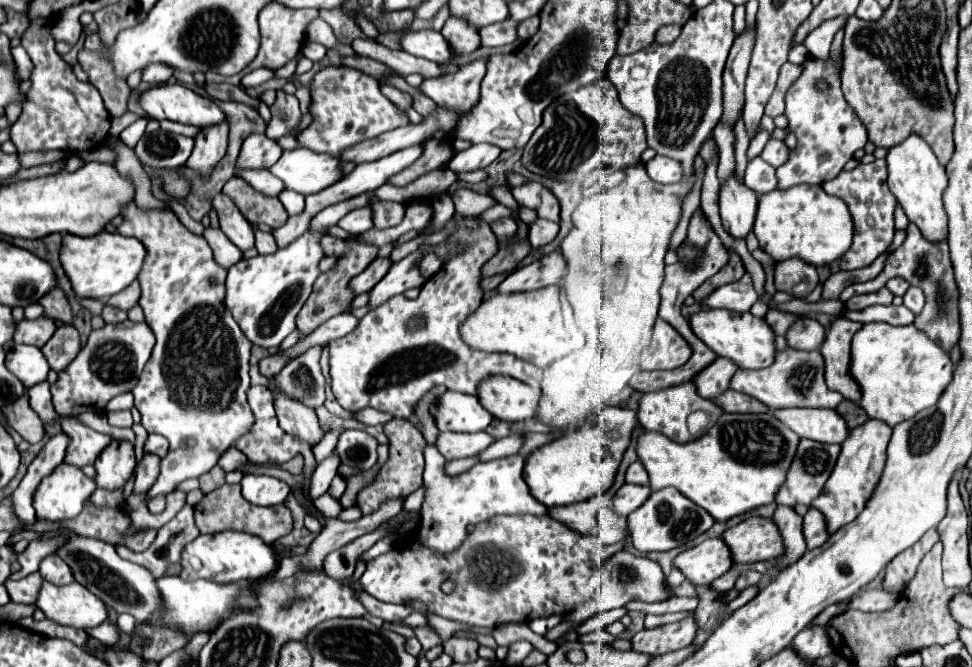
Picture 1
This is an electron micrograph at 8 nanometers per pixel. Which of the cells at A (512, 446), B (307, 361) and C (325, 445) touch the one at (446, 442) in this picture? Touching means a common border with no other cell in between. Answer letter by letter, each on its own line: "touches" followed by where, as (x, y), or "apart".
A: touches (486, 447)
B: apart
C: apart

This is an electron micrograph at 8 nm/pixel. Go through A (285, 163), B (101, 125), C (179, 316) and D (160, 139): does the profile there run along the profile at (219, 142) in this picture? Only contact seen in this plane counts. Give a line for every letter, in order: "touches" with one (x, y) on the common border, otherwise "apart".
A: apart
B: apart
C: apart
D: touches (191, 151)

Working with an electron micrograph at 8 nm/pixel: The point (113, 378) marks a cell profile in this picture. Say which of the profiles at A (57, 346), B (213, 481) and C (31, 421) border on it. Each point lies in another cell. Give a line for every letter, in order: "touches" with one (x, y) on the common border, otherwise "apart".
A: touches (72, 361)
B: apart
C: apart

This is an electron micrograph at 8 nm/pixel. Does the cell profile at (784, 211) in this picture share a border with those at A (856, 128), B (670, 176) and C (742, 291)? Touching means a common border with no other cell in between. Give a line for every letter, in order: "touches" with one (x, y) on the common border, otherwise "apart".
A: touches (798, 184)
B: apart
C: apart

